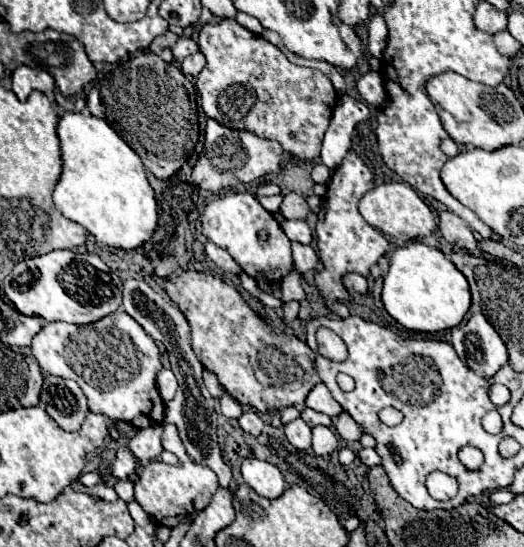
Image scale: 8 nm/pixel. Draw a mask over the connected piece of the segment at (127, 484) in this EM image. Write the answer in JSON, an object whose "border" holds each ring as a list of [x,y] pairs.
{"border":[[[135,476],[133,478],[125,478],[125,480],[117,480],[113,484],[113,490],[119,494],[121,500],[131,502],[133,500],[133,484],[135,484]]]}

